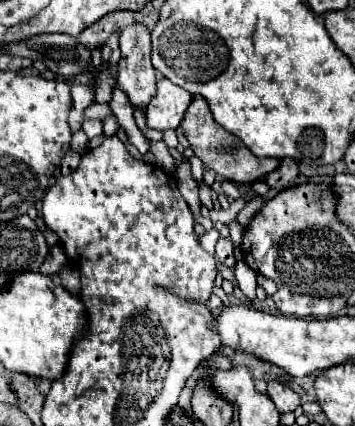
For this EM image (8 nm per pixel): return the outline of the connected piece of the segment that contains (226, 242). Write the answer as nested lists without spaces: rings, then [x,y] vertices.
[[[224,237],[218,239],[218,243],[216,243],[216,259],[226,267],[234,267],[236,259],[234,259],[234,245],[232,245],[230,239],[224,239]]]

